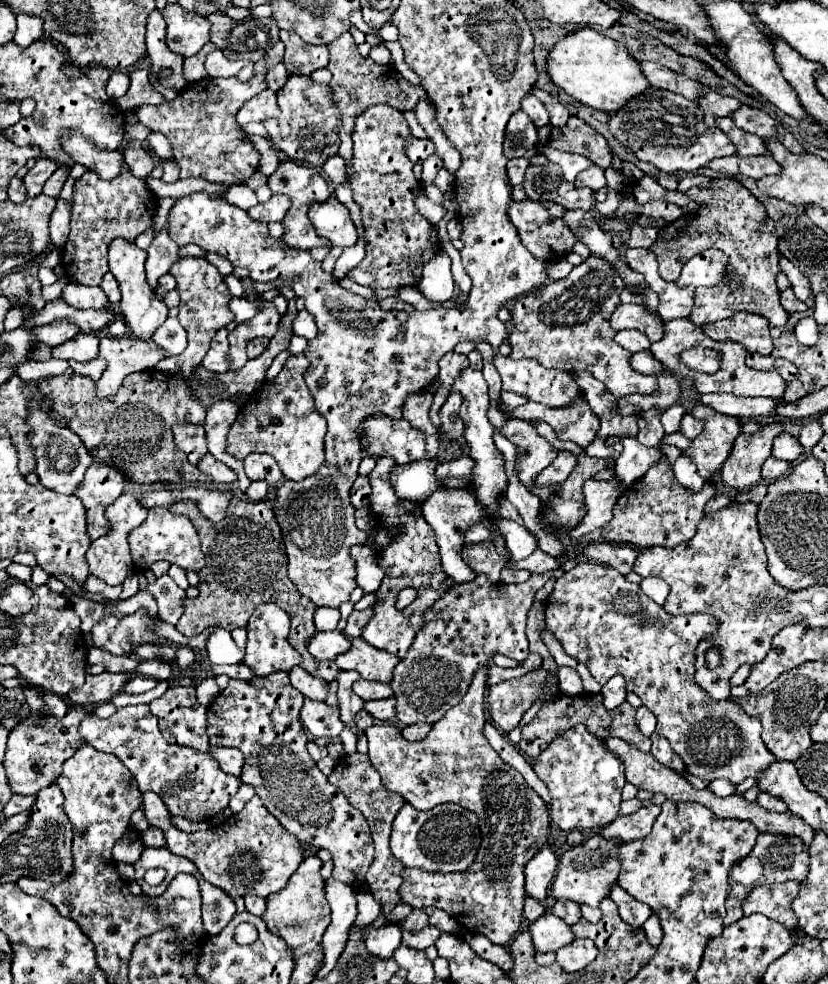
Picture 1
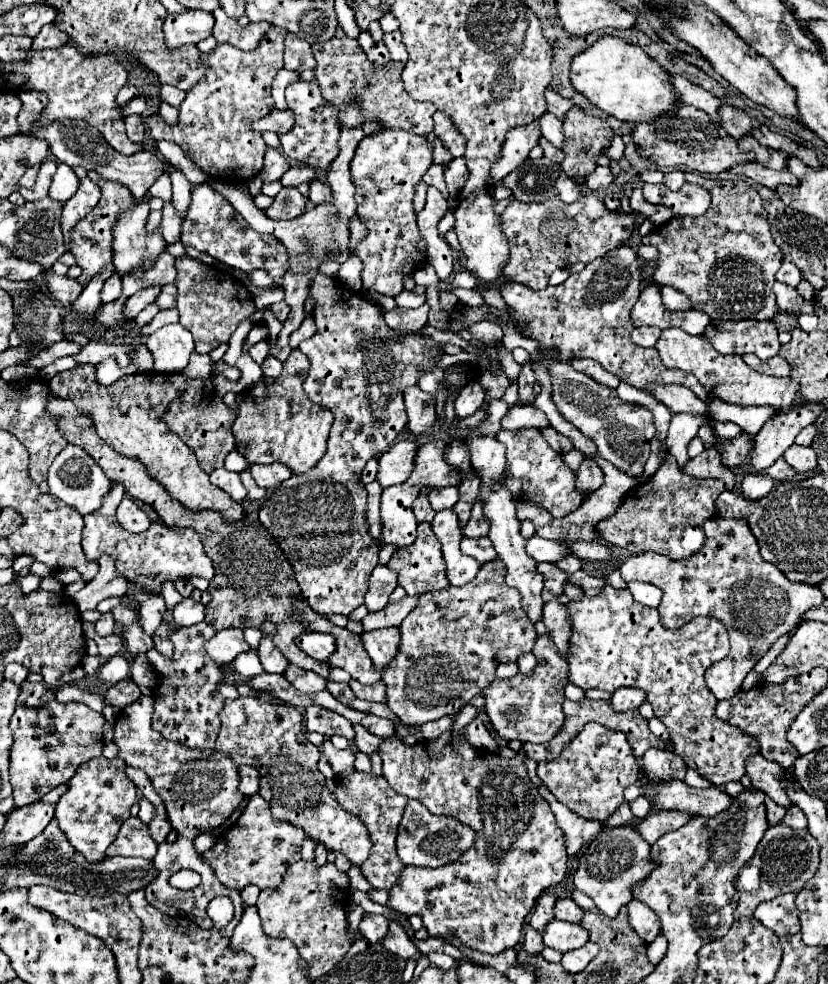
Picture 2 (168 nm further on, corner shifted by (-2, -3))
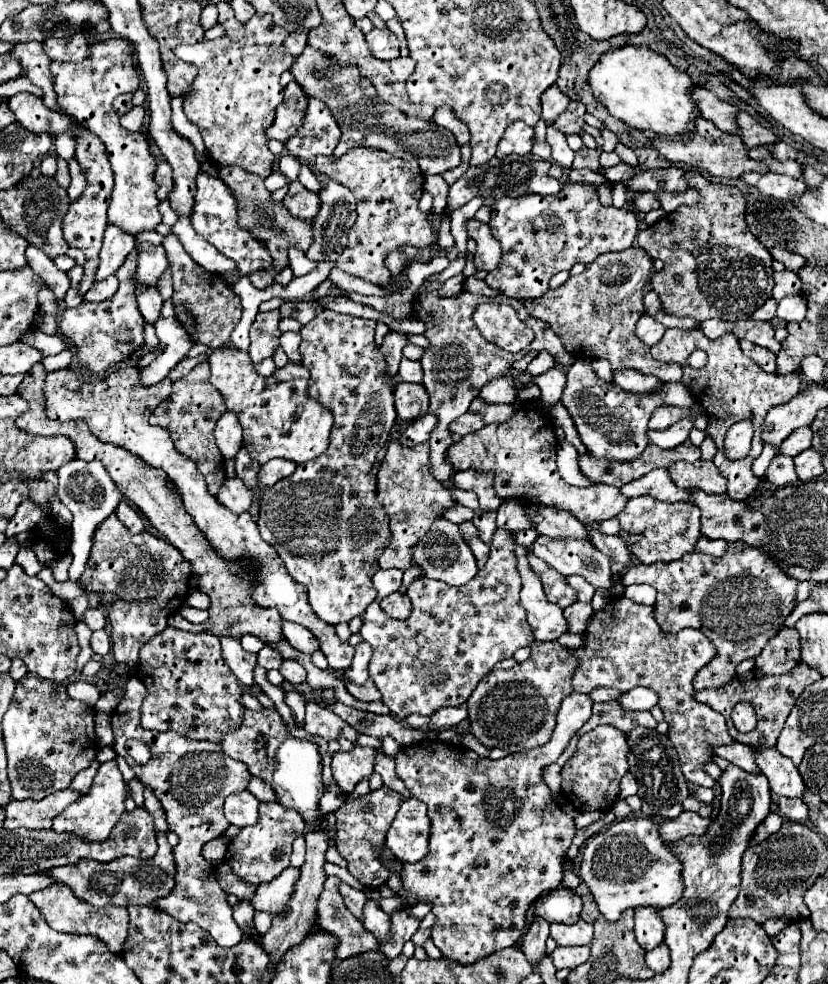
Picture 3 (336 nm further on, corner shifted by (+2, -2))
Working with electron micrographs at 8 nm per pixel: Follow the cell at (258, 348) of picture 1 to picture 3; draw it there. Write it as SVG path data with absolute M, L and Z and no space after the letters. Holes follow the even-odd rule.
M278 309L276 311L266 311L258 313L252 327L250 327L250 359L254 363L260 363L266 357L274 355L274 349L280 345L280 329L278 329Z

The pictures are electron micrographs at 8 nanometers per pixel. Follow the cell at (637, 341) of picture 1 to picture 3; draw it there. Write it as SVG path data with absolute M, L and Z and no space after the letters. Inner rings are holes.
M642 315L640 321L636 323L636 337L648 347L656 345L662 339L664 331L666 327L662 327L662 323L654 323L654 319L650 319L648 315Z

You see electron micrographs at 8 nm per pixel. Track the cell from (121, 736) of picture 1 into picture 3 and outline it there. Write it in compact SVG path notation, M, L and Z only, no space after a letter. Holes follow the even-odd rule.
M130 677L126 683L126 695L122 703L112 713L112 731L114 731L114 751L124 755L128 765L134 769L136 777L142 783L148 783L154 789L154 795L160 799L170 831L178 835L178 845L174 847L174 863L176 863L176 875L174 875L174 887L172 891L156 899L156 907L170 917L182 921L182 923L196 923L204 931L208 931L214 941L222 947L234 947L242 941L242 929L232 919L232 907L226 899L226 893L220 889L216 877L214 877L214 865L208 863L202 857L204 843L220 837L224 829L228 827L226 817L222 813L224 799L230 793L246 789L246 783L250 781L250 773L244 763L238 763L230 759L220 743L210 741L194 741L186 739L184 735L178 735L174 731L148 731L140 725L140 707L146 697L146 687L136 677ZM128 739L140 739L150 747L150 761L146 765L134 763L134 759L126 753L124 743Z

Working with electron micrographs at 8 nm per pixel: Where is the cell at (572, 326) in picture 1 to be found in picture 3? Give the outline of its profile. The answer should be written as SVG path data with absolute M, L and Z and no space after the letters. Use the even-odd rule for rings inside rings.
M630 247L618 253L602 253L586 265L584 273L570 277L562 287L548 289L538 299L522 299L522 303L532 317L550 325L568 353L580 353L576 357L606 359L610 361L612 371L636 369L642 375L654 375L668 383L682 383L682 367L656 361L650 355L650 347L634 335L634 325L644 315L642 289L650 273L652 259L640 247Z

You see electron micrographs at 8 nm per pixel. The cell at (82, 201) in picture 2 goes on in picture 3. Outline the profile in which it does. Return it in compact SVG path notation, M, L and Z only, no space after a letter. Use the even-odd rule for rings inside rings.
M76 159L70 161L70 175L72 175L72 185L70 185L70 189L68 189L68 195L70 195L72 201L78 201L78 199L82 197L84 189L86 189L86 177L82 175L82 171L80 171Z

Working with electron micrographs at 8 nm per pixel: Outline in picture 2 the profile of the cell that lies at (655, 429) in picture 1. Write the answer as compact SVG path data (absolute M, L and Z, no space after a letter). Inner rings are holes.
M666 456L666 462L658 472L634 488L624 498L616 514L598 524L602 540L620 546L632 554L658 552L670 560L682 560L696 554L704 544L702 524L714 516L714 500L722 494L722 480L702 480L684 474L674 456Z

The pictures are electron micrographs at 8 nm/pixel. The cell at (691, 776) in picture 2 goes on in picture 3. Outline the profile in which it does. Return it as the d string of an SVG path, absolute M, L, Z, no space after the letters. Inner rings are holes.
M686 783L686 787L688 787L688 791L690 791L690 795L694 795L694 797L698 797L700 801L704 801L704 803L712 803L712 789L706 789L706 787L698 787L698 785L694 785L694 783Z

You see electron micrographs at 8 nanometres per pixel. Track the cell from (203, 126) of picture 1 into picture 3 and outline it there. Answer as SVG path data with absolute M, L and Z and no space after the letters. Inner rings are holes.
M254 15L244 27L246 27L246 35L242 43L234 43L230 39L220 37L220 39L202 41L196 45L178 45L174 53L180 59L196 65L198 69L198 75L192 81L190 91L184 95L184 113L188 121L200 129L200 135L206 145L208 161L216 167L238 165L244 171L256 173L260 177L268 177L276 157L268 151L268 137L264 135L264 129L270 127L270 123L274 121L274 111L284 99L284 93L280 87L280 73L292 67L294 57L286 55L282 47L288 31L274 25L270 15Z

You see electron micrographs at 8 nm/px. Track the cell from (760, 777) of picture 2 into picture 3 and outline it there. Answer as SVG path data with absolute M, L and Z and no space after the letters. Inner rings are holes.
M734 741L732 745L722 745L722 747L718 747L714 753L716 753L718 757L728 759L728 761L730 761L732 765L736 765L736 767L742 767L744 771L748 771L748 773L752 773L752 775L758 775L758 773L760 773L758 765L756 765L756 753L754 753L752 747L746 747L746 745L742 745L742 743Z

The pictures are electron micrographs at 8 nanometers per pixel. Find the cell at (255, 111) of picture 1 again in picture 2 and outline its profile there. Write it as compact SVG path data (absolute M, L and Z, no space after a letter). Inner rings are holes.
M274 108L274 112L266 114L264 118L252 124L256 132L276 132L276 134L286 134L292 130L292 126L294 126L294 114L290 110L278 110L278 108Z

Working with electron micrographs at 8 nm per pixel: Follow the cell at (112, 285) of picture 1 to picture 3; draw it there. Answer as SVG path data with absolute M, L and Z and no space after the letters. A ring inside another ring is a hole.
M110 275L108 279L94 283L90 291L84 295L84 301L106 301L116 293L116 289L118 289L118 279Z

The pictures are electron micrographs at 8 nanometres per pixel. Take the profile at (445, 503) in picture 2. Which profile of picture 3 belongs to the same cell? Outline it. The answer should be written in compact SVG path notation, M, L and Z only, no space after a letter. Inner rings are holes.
M454 505L454 507L446 509L444 517L452 523L462 523L462 521L470 521L474 517L474 511L468 507L462 507L462 505Z

